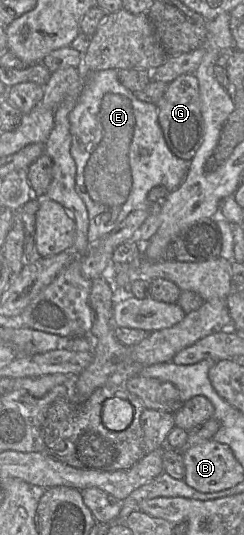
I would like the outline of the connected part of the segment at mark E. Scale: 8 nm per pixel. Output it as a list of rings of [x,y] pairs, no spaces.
[[[107,69],[87,73],[84,81],[83,90],[79,99],[70,113],[70,132],[72,136],[71,155],[76,163],[76,190],[86,205],[89,218],[88,241],[93,244],[106,235],[108,235],[115,227],[117,227],[131,212],[142,206],[149,205],[148,193],[155,186],[165,186],[168,191],[178,188],[184,181],[190,162],[177,157],[169,149],[162,128],[158,120],[158,107],[156,104],[144,102],[138,99],[134,93],[127,89],[118,78],[118,69]]]

